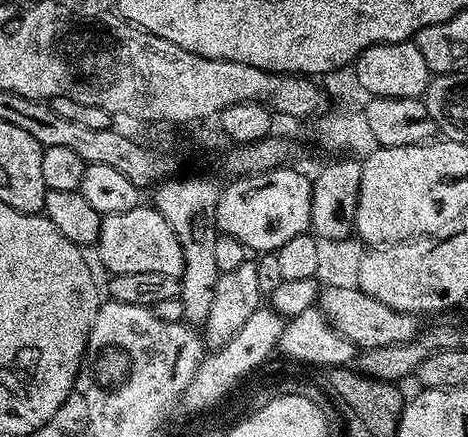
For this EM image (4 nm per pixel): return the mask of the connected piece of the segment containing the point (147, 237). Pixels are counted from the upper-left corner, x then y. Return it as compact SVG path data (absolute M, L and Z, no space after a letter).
M140 206L116 216L104 216L99 222L99 260L111 274L169 274L182 277L185 254L173 226L154 206Z

